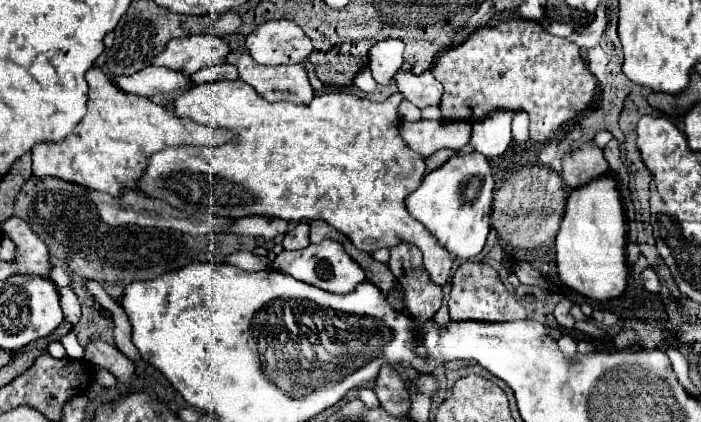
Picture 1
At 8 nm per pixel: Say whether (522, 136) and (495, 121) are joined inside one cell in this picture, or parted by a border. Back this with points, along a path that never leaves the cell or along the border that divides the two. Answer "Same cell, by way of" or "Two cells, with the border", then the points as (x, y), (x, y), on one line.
Two cells, with the border (513, 141), (511, 123), (513, 120), (514, 111)

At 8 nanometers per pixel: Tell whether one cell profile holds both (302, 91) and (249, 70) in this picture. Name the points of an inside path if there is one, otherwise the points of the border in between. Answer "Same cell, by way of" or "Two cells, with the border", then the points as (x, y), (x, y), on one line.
Same cell, by way of (275, 81), (260, 83)

